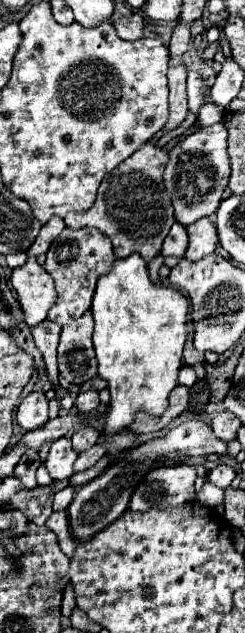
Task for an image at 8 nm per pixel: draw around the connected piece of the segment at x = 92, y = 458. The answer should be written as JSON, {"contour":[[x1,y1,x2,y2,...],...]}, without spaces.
{"contour":[[97,443,97,445,91,447,89,451,79,453,79,457,77,457,77,461,75,461,75,471,85,471,85,469,89,469,89,467,95,465,105,453,107,453,107,449,105,449,103,443,101,443,101,445]]}

